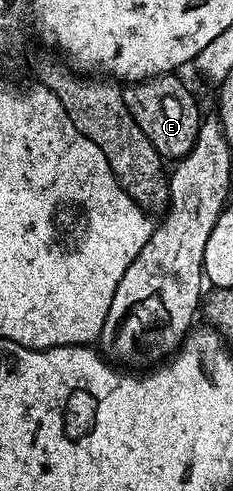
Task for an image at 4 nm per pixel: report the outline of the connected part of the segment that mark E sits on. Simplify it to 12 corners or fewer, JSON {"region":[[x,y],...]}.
{"region":[[174,74],[130,82],[124,106],[177,162],[199,143],[198,104]]}

